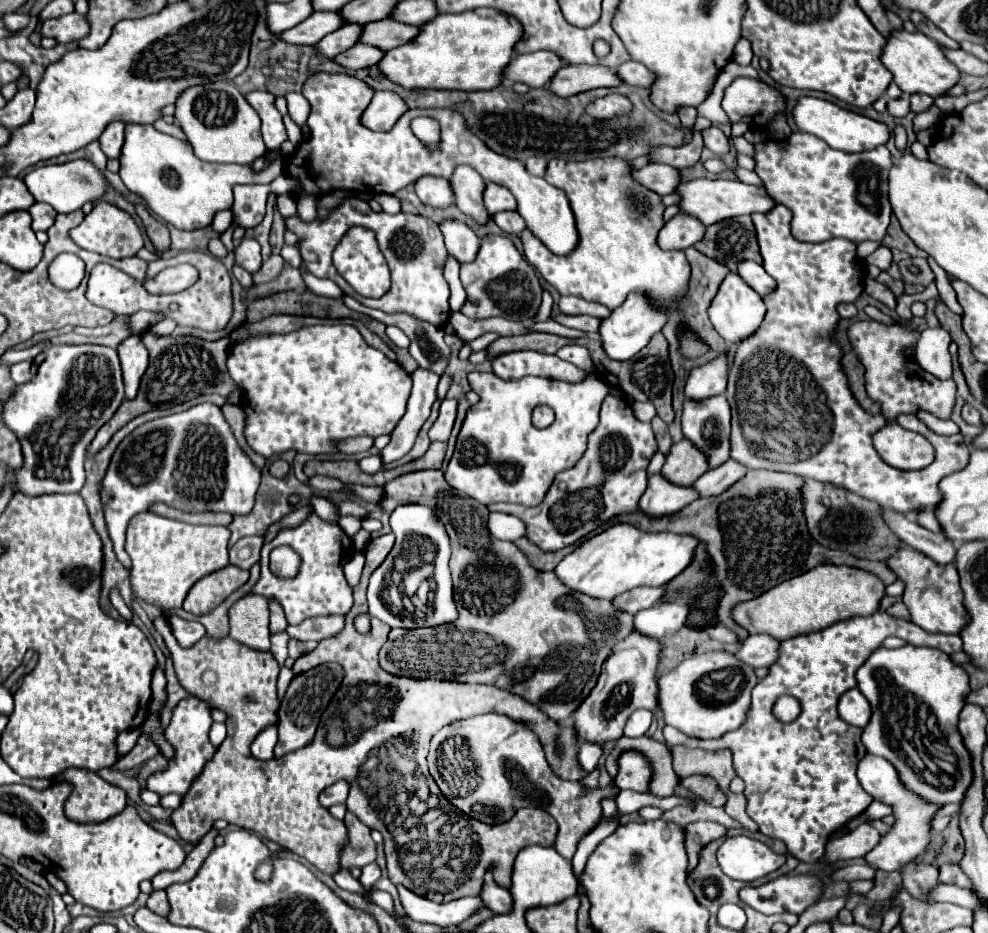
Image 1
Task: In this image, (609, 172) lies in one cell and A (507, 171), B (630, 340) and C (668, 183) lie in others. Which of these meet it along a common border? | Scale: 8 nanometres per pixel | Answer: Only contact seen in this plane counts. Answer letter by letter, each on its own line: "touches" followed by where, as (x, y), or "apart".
A: touches (574, 218)
B: touches (644, 298)
C: touches (642, 186)

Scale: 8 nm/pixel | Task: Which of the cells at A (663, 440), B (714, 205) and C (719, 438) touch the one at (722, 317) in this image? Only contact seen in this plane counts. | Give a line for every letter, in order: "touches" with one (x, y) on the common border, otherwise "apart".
A: apart
B: apart
C: apart

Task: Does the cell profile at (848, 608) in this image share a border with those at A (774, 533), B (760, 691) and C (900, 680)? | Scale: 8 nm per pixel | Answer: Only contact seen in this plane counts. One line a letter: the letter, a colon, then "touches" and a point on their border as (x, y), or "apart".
A: touches (798, 575)
B: touches (830, 625)
C: apart

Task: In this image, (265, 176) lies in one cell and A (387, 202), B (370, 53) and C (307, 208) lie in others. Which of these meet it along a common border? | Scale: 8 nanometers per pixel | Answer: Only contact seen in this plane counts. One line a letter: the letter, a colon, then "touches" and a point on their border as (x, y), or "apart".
A: apart
B: apart
C: apart

